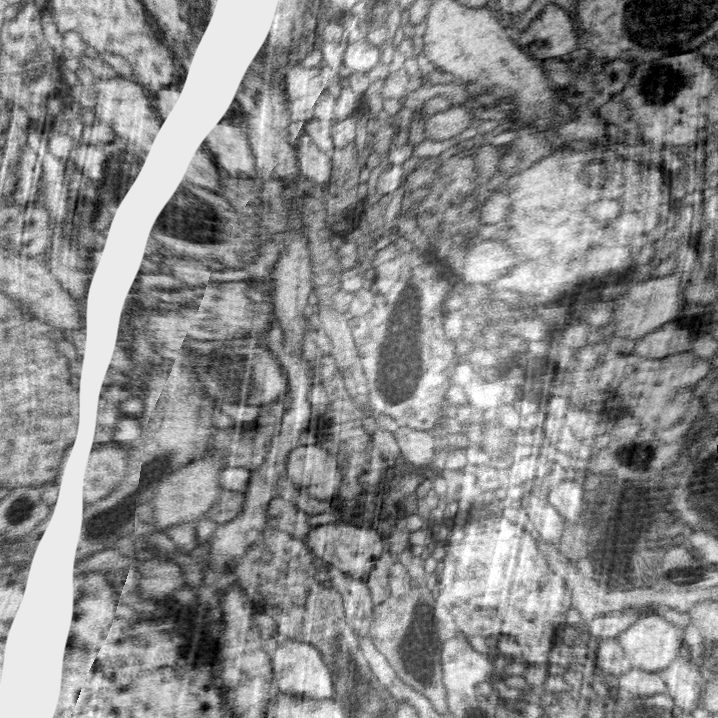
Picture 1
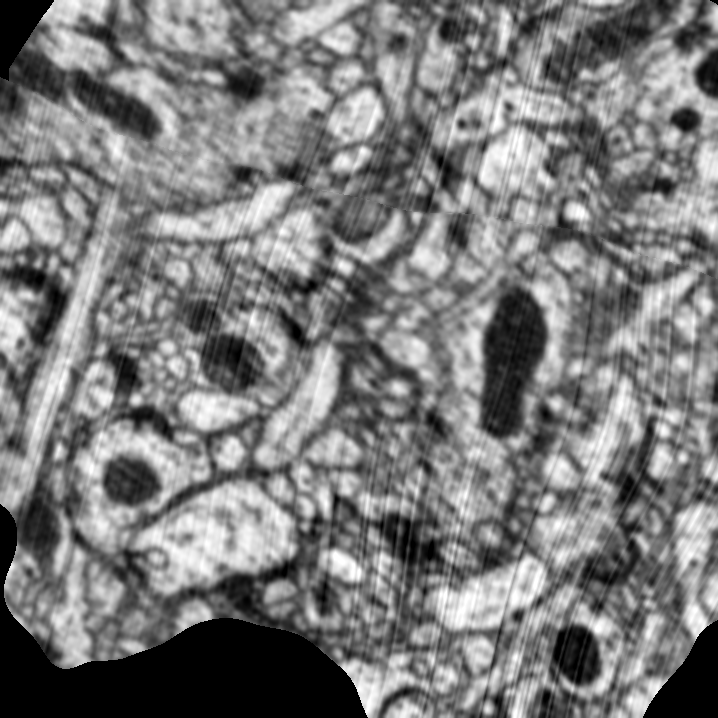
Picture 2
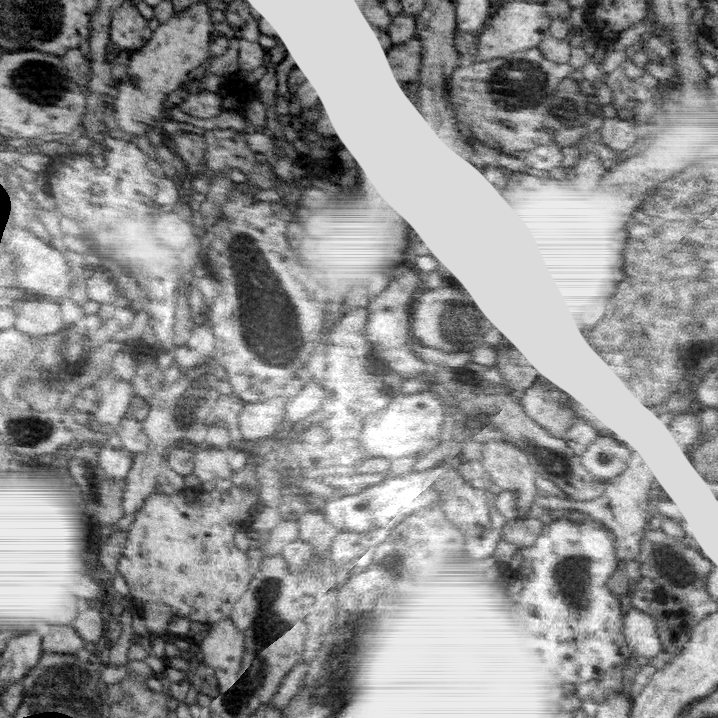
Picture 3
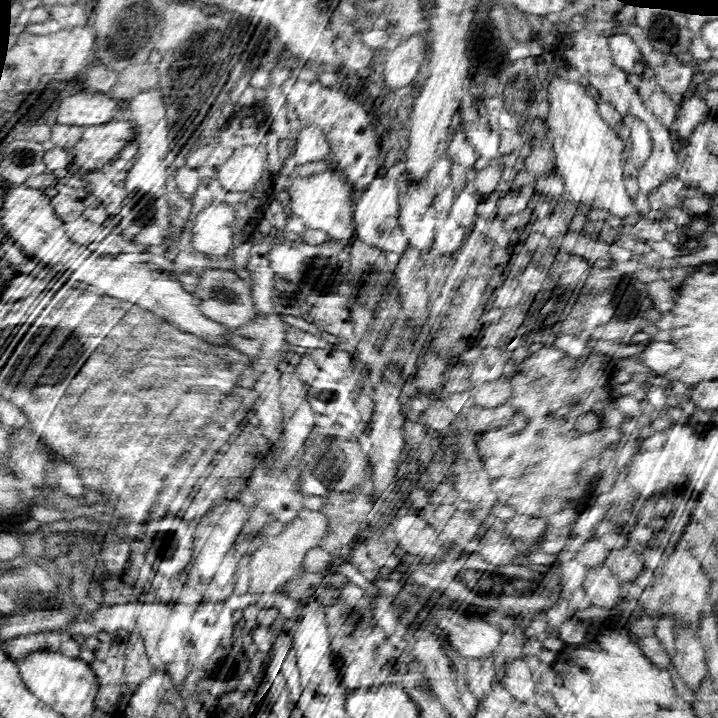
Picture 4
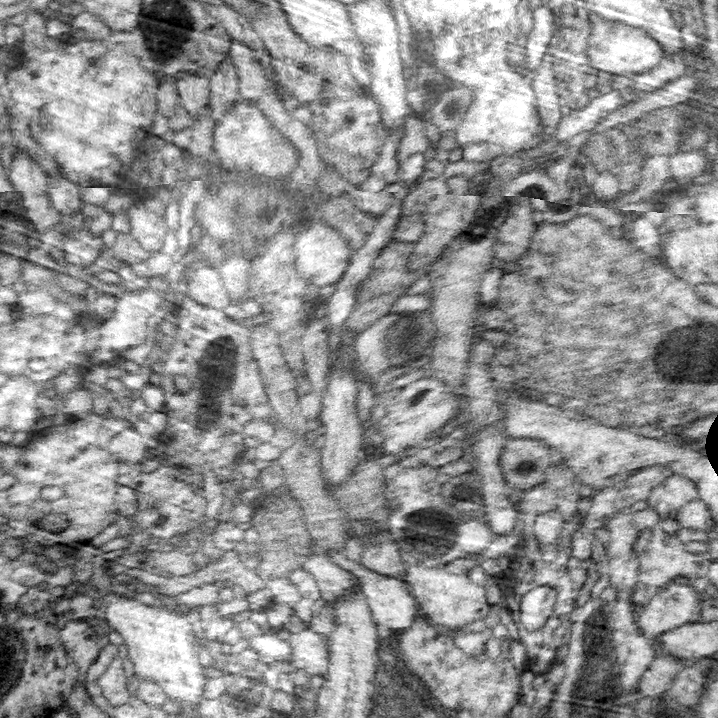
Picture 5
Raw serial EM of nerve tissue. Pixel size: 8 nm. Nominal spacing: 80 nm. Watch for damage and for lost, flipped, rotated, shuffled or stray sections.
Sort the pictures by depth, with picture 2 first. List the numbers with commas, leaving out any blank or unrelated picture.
2, 3, 1, 5, 4

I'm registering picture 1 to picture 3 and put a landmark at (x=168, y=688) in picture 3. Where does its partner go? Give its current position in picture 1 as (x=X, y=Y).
(x=525, y=707)

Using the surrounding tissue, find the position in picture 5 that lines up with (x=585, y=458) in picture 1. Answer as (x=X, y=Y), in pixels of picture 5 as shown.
(x=32, y=274)

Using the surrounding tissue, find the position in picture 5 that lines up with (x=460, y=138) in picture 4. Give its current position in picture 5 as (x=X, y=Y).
(x=309, y=651)

